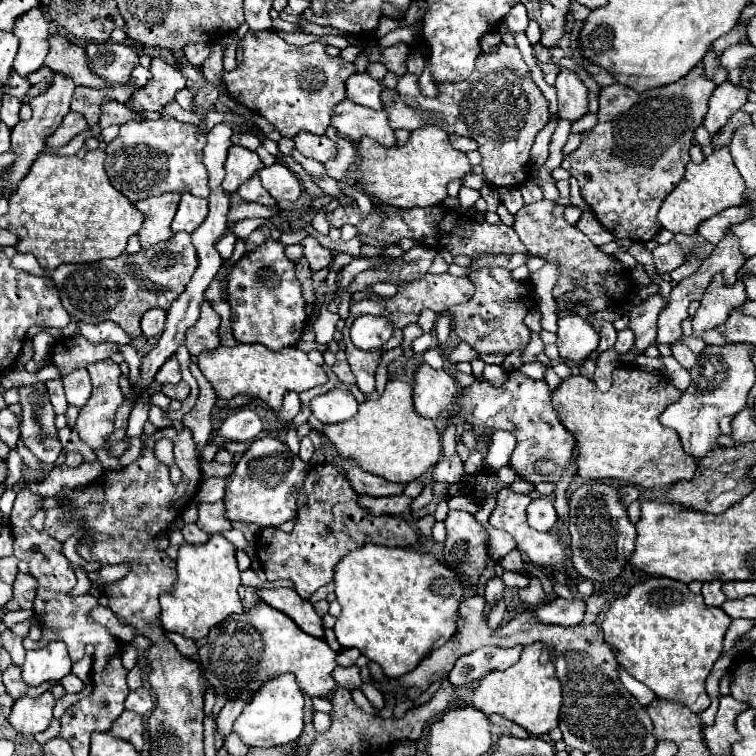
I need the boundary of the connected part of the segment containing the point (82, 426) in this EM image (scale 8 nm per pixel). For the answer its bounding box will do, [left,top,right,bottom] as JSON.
[76,359,124,449]

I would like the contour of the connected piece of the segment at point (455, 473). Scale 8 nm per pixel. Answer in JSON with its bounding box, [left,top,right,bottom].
[432,455,464,483]

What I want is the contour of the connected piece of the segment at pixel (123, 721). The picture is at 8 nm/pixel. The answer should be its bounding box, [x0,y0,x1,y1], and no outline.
[108,711,144,751]

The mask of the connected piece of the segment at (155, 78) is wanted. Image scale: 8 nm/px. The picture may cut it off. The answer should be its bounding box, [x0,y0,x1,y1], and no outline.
[126,59,186,111]

